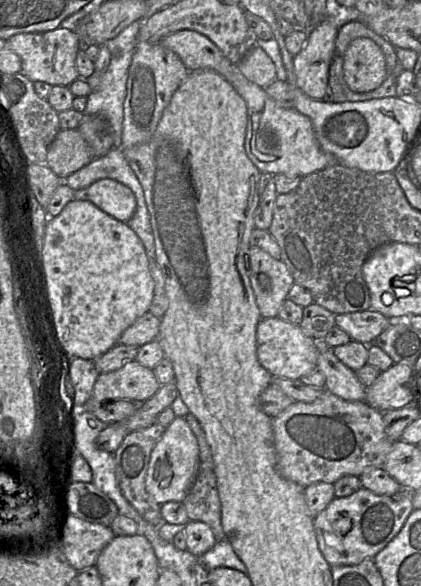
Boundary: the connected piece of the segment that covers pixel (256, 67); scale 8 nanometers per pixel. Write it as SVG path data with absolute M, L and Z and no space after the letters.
M256 44L239 62L238 69L249 81L262 88L276 80L276 69L273 61Z

